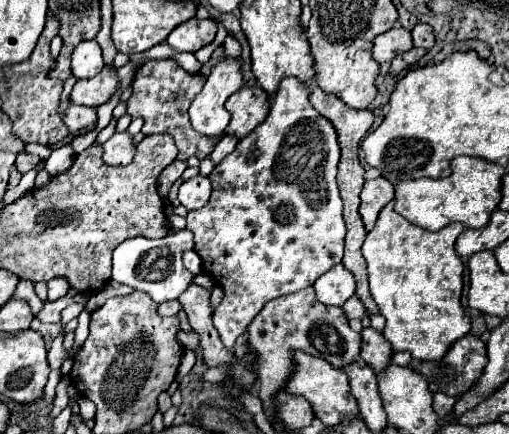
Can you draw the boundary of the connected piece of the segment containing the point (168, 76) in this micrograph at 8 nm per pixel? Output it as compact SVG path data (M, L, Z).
M148 60L136 70L134 78L134 92L128 100L128 114L132 118L144 118L144 136L152 134L170 134L180 150L180 160L186 160L190 156L206 156L210 154L212 146L220 141L220 138L206 138L192 130L190 118L188 118L188 106L192 104L194 96L202 90L205 77L190 76L184 68L180 68L174 60Z

